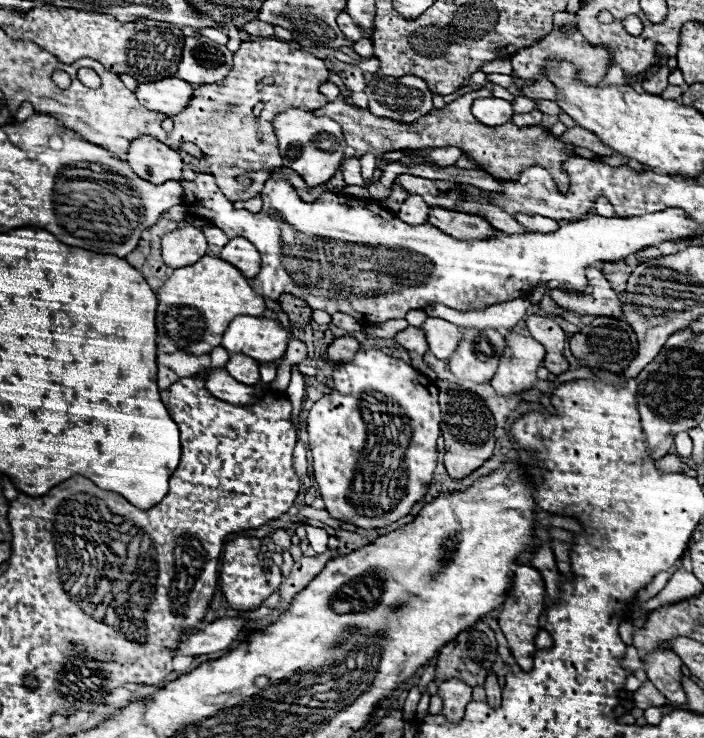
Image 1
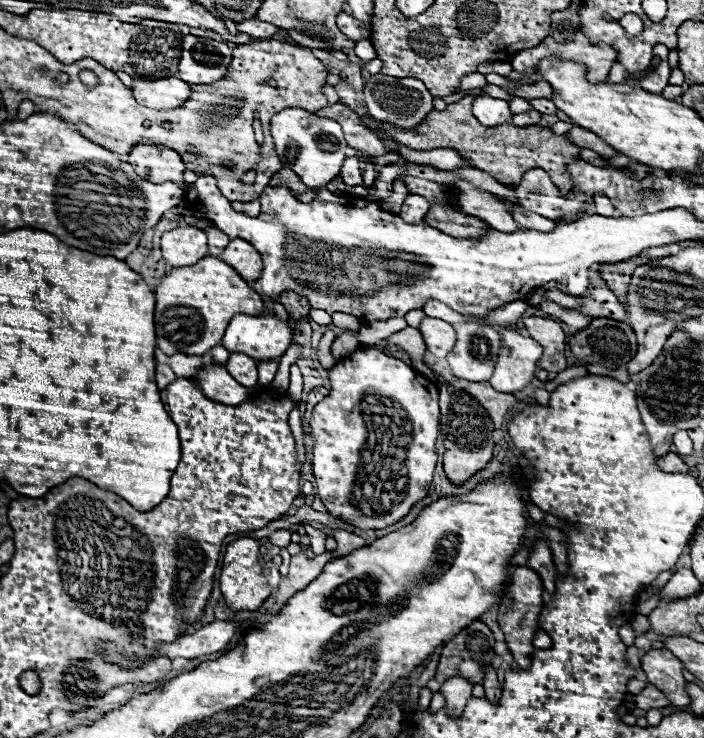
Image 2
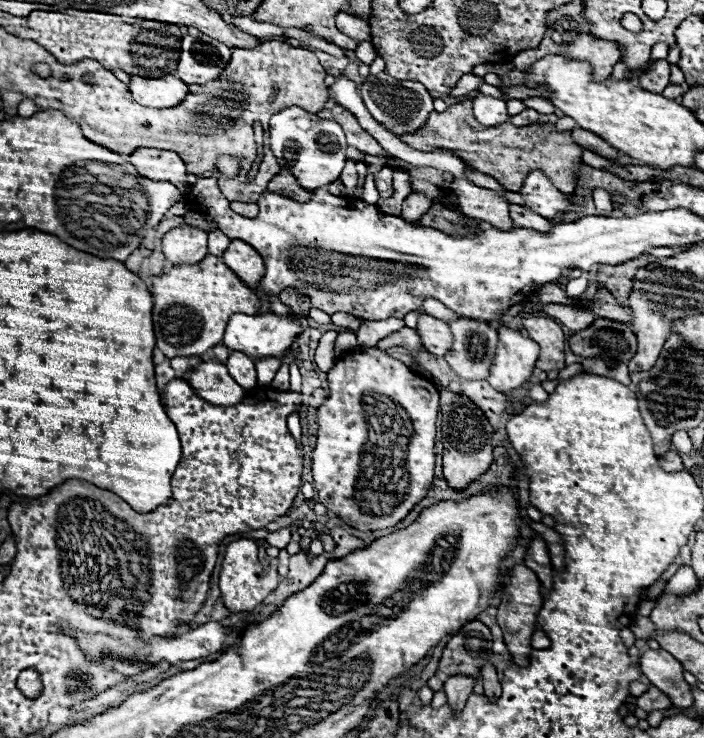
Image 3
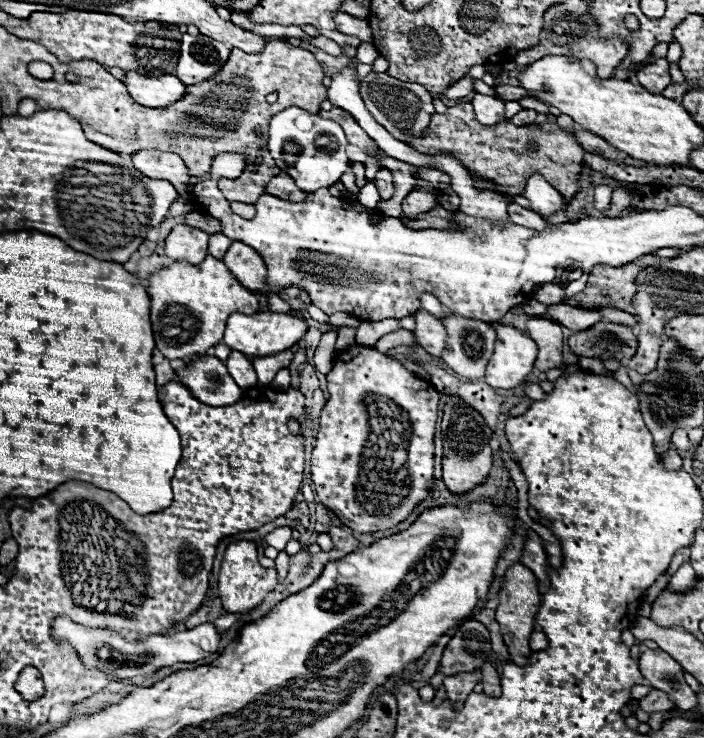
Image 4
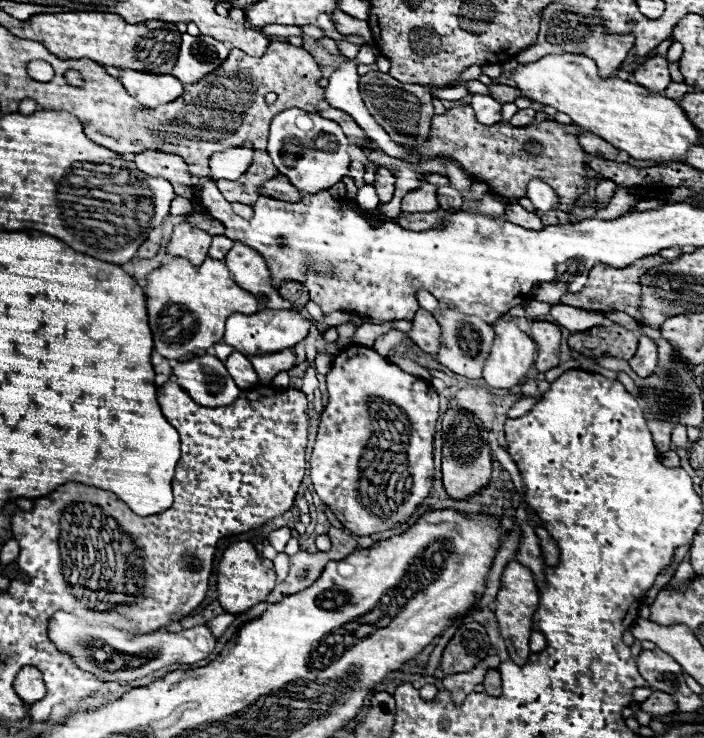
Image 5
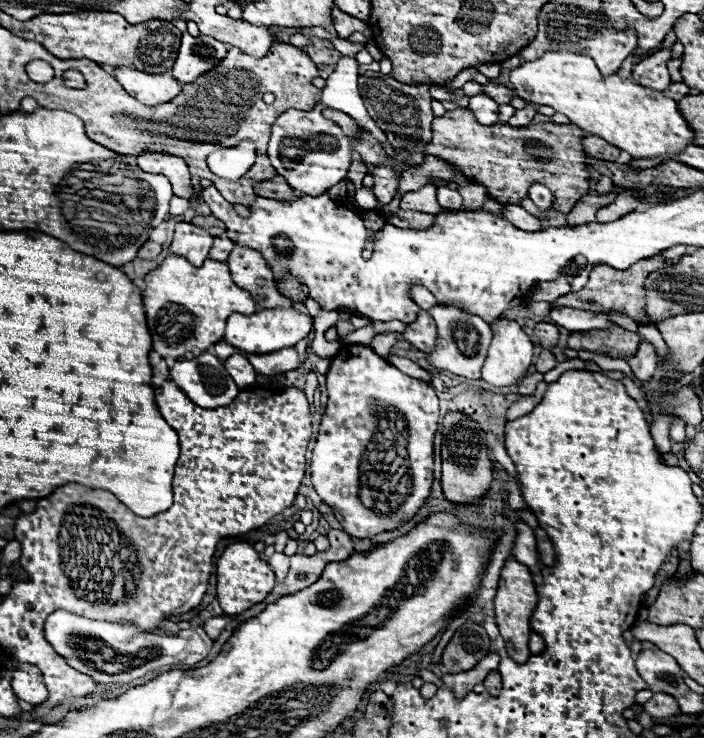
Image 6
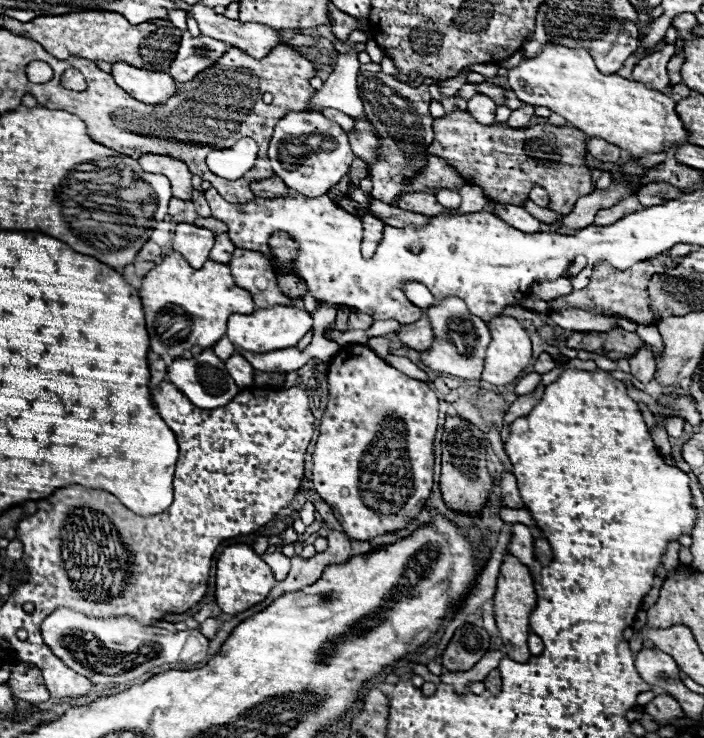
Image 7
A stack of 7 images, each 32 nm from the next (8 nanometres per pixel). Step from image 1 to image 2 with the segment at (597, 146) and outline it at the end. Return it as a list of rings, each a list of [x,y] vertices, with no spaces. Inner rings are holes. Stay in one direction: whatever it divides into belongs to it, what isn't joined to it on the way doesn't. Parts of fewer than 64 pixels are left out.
[[[574,126],[570,132],[568,132],[570,140],[580,146],[580,148],[588,148],[588,150],[594,150],[596,154],[600,154],[602,158],[614,158],[618,152],[612,150],[608,144],[604,144],[604,140],[600,140],[596,134],[580,128],[580,126]]]

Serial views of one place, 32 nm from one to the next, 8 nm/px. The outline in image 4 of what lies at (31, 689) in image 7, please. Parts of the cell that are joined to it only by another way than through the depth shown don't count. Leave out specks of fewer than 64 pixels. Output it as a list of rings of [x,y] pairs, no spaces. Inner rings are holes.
[[[24,668],[18,674],[18,680],[14,688],[24,696],[26,700],[38,700],[44,694],[44,684],[40,680],[40,672],[36,668]]]

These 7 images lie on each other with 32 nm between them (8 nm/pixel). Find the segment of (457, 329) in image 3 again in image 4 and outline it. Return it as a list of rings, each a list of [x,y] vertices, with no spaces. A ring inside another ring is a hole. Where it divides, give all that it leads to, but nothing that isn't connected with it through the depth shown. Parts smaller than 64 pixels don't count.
[[[450,312],[444,320],[440,320],[446,328],[446,344],[448,348],[442,352],[440,360],[450,368],[454,370],[456,374],[464,376],[464,378],[470,378],[470,380],[482,380],[484,378],[484,370],[486,370],[486,364],[492,356],[492,350],[494,350],[494,342],[496,342],[496,332],[494,332],[494,326],[488,324],[488,322],[482,322],[482,320],[474,320],[474,318],[466,318],[466,316],[460,316],[460,314],[454,314]]]

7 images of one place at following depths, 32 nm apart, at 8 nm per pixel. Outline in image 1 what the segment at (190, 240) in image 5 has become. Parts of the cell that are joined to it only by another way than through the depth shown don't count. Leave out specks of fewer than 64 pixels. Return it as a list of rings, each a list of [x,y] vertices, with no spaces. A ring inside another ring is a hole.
[[[184,226],[162,236],[162,258],[170,268],[196,264],[206,256],[206,236],[200,228]]]

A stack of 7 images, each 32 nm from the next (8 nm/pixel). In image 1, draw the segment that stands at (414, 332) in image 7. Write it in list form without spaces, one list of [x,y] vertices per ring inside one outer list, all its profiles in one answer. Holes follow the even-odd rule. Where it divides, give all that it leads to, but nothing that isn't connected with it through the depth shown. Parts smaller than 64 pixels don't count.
[[[426,318],[422,330],[426,334],[430,352],[440,360],[446,360],[460,342],[460,328],[440,318]]]

